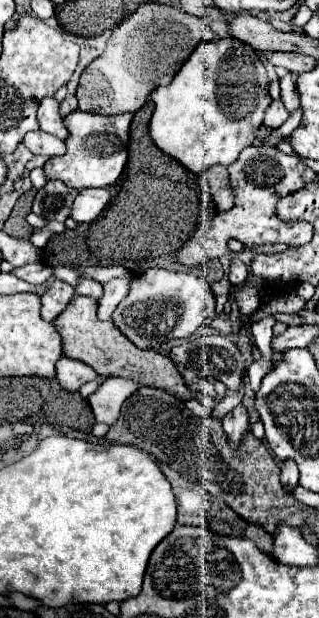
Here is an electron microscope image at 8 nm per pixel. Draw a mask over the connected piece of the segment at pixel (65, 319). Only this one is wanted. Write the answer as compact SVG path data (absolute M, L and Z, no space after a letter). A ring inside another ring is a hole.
M77 295L77 299L73 299L73 303L69 303L69 307L53 321L53 325L63 337L63 355L91 365L99 375L123 377L145 387L163 389L181 401L193 399L193 393L183 383L183 377L177 373L169 357L163 357L157 351L141 351L133 347L133 343L129 343L129 339L125 339L125 335L121 335L121 331L117 331L117 327L113 327L111 321L97 319L95 299Z

